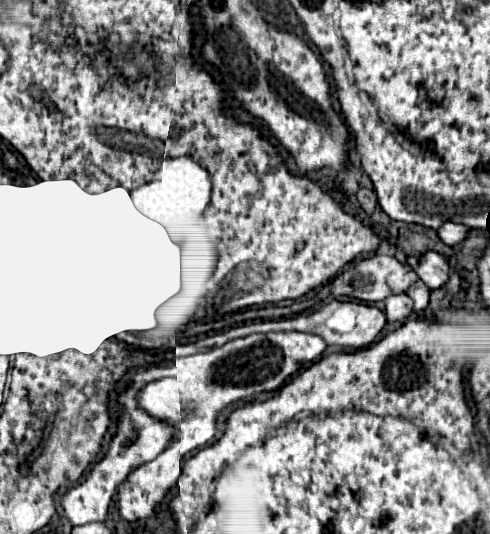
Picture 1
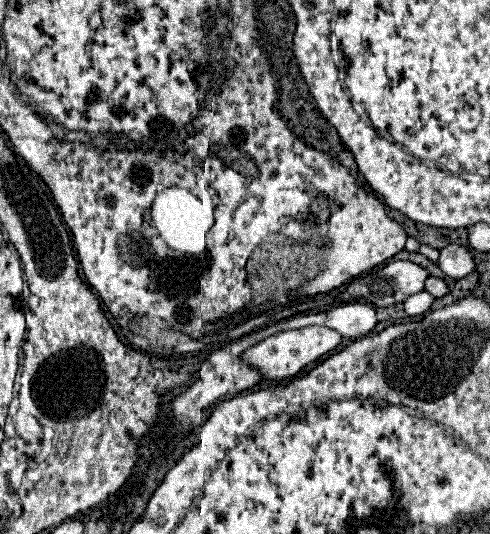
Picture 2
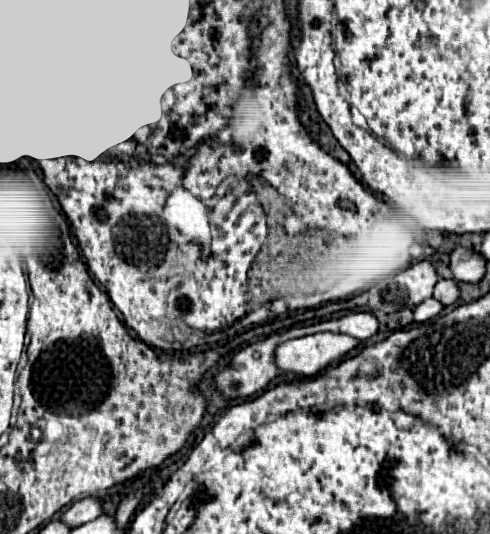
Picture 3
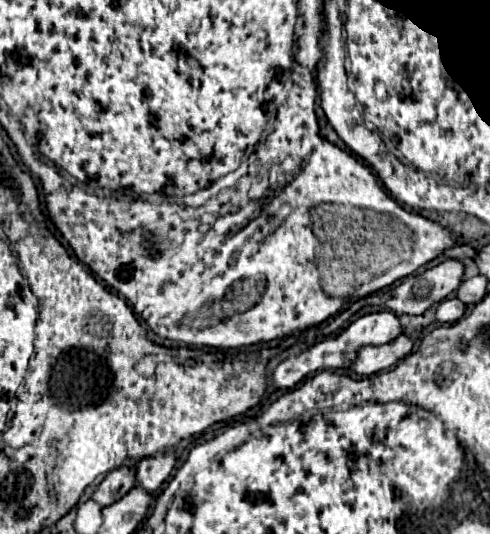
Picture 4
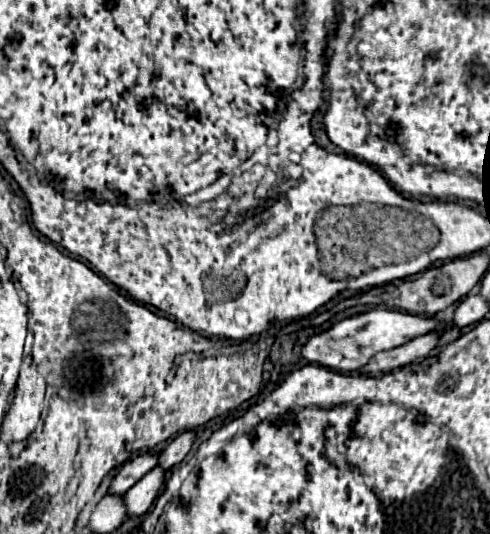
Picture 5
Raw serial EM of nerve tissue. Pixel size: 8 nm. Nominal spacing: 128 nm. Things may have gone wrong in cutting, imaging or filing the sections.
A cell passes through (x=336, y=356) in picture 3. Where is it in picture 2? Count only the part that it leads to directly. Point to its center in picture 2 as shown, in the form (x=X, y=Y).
(x=281, y=357)

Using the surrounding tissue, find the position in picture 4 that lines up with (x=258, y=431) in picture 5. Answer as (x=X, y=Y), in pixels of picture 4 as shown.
(x=267, y=435)

